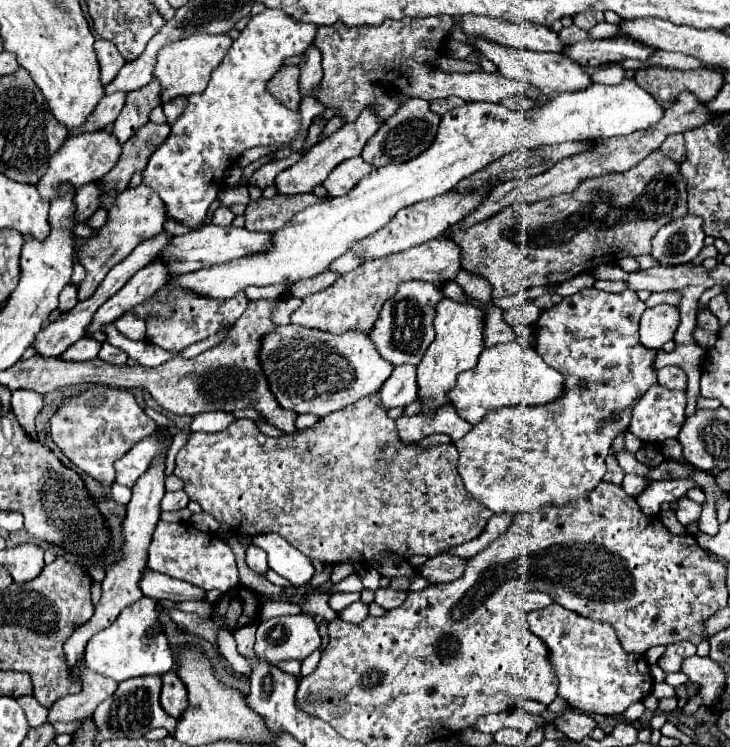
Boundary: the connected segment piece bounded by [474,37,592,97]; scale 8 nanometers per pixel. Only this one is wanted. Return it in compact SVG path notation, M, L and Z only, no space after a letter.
M478 37L478 41L474 39L474 45L476 45L476 49L480 49L480 53L484 53L486 59L490 59L498 67L500 75L504 75L508 79L530 83L548 97L554 97L558 93L570 93L574 89L586 89L586 85L592 83L590 77L584 73L584 69L576 61L570 61L570 57L566 57L562 53L522 51L522 49L514 49L514 47L502 47L502 45L482 39L482 37Z

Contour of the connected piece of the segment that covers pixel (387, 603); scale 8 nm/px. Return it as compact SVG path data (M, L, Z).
M378 589L374 601L376 601L380 607L384 607L384 609L394 609L394 607L400 607L400 605L402 605L404 593L394 591L394 589Z

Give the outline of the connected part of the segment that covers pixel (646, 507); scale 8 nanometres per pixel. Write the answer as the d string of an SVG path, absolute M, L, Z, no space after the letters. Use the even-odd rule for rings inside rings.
M690 477L670 479L670 481L652 481L650 487L636 501L642 513L652 517L652 515L658 515L662 503L670 503L670 501L676 501L678 497L686 497L688 489L692 487L700 487L700 485L694 483Z

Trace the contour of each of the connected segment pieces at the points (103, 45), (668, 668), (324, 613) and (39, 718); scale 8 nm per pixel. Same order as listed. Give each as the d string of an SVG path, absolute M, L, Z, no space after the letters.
M98 39L94 43L94 49L96 49L96 55L98 55L98 63L100 63L102 83L108 85L118 75L118 71L124 67L126 59L118 53L116 45L106 41L106 39Z
M688 641L684 643L678 643L678 645L668 645L664 655L658 659L658 665L666 671L666 673L674 673L674 671L680 671L680 665L686 657L692 657L696 655L696 647L690 645Z
M316 593L316 595L306 595L304 603L300 603L302 611L308 613L308 615L320 615L322 619L326 619L328 623L330 621L336 621L338 619L338 613L332 611L326 603L326 595L328 593Z
M26 695L26 697L20 697L18 699L20 707L24 709L26 717L28 717L28 723L30 727L40 727L44 723L48 723L48 709L42 707L32 695Z

